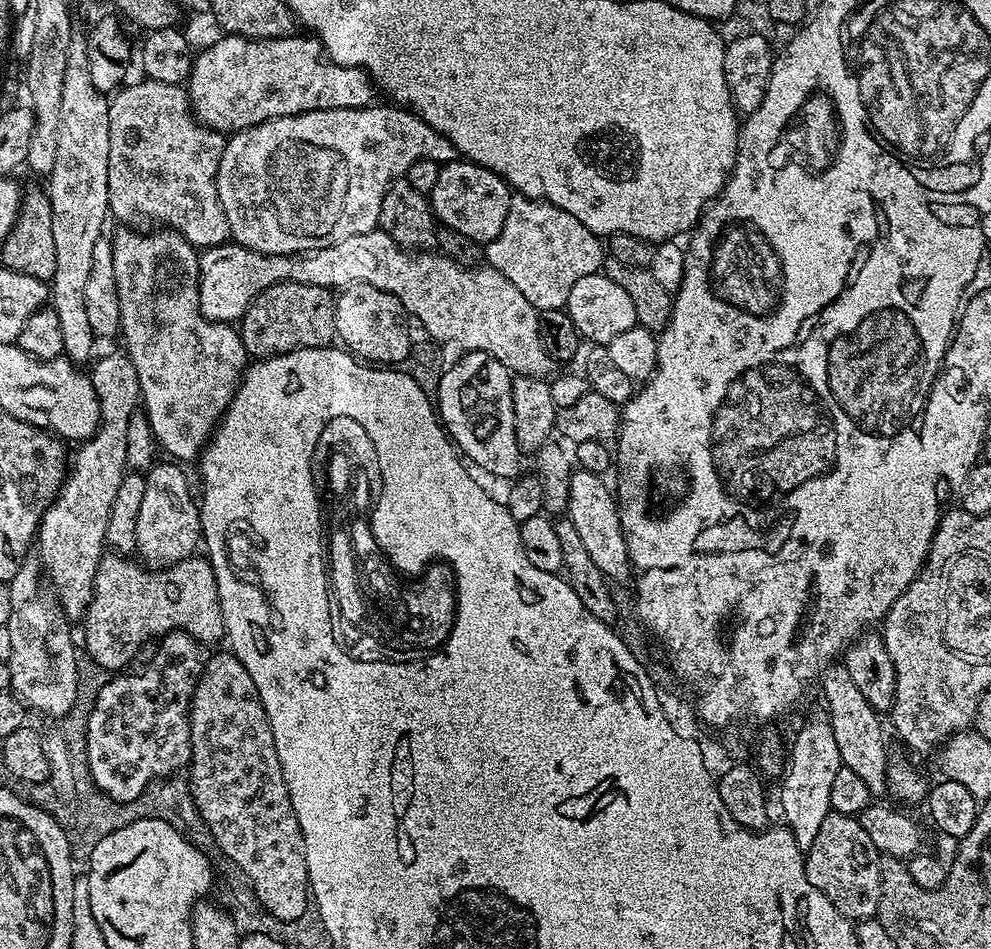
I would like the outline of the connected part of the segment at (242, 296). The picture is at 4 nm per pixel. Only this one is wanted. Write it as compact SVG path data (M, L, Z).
M382 231L367 232L366 234L354 234L354 238L342 238L342 242L334 242L334 246L322 246L318 250L306 250L298 254L262 254L250 250L246 246L235 242L225 242L214 246L213 248L203 249L199 253L200 257L200 312L207 320L218 320L221 322L236 322L243 316L245 310L250 306L250 302L254 302L254 298L258 298L258 294L262 294L262 290L266 290L275 284L282 282L302 282L302 286L322 286L323 288L331 288L333 290L343 290L350 287L351 284L369 284L370 286L378 286L378 290L386 290L390 294L394 294L394 298L398 298L398 302L402 302L405 313L409 317L420 319L420 324L433 336L436 340L441 340L444 344L457 344L460 350L470 352L485 352L494 358L498 358L498 362L502 362L502 366L506 366L509 372L517 376L542 376L547 377L554 367L552 355L546 350L546 346L542 342L542 334L540 333L540 317L538 310L530 302L526 302L526 298L522 298L522 294L518 290L518 286L514 286L514 282L510 282L510 278L506 278L502 274L498 274L498 270L487 266L481 268L463 268L460 264L455 264L448 256L435 256L432 250L409 250L400 247L394 242L394 238L390 234Z

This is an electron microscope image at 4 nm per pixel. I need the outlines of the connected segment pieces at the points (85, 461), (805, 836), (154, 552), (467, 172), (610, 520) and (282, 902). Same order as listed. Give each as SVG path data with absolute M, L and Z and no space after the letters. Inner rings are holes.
M127 355L104 356L98 360L91 365L90 377L100 403L100 426L77 447L80 449L76 453L71 453L70 471L64 477L64 485L44 511L38 529L38 559L43 575L72 622L83 617L92 601L98 562L106 552L104 539L106 522L110 522L110 506L114 506L114 494L118 494L118 486L122 486L128 468L128 420L141 403L138 374Z
M825 711L812 715L797 732L792 750L788 772L780 788L780 806L785 825L789 827L802 850L807 850L814 842L822 821L831 811L830 791L834 777L842 768L840 750Z
M172 460L153 463L145 473L146 491L138 510L135 530L139 559L152 570L163 570L193 555L202 540L199 503L179 463Z
M457 158L441 167L438 182L434 182L434 190L430 194L432 215L443 227L445 224L450 231L468 240L477 240L480 246L486 246L498 238L513 195L513 189L498 174L470 160Z
M583 470L573 471L569 480L569 502L566 517L578 530L594 566L602 570L609 581L624 580L628 572L633 571L632 562L628 559L626 538L620 529L620 511L616 509L616 498L611 487L604 485L605 477Z
M230 650L216 652L204 662L204 673L196 682L192 702L188 710L190 738L192 739L191 796L196 809L202 814L206 826L216 839L216 847L238 866L252 883L256 896L265 913L275 920L297 920L310 908L310 885L306 850L302 838L302 826L294 814L286 778L274 746L274 734L266 718L266 710L260 701L260 692L250 678L250 670Z

